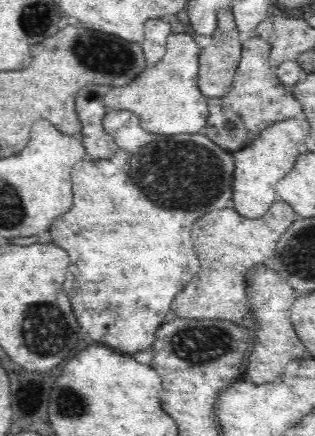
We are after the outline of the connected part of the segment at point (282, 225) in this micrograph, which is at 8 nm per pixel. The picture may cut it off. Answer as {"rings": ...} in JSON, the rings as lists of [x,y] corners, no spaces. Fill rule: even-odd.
{"rings":[[[280,199],[257,219],[240,216],[232,206],[208,212],[192,226],[194,252],[200,258],[200,272],[182,294],[172,302],[170,312],[186,320],[228,320],[240,322],[251,312],[245,276],[257,265],[271,258],[280,237],[296,220],[290,205]]]}

